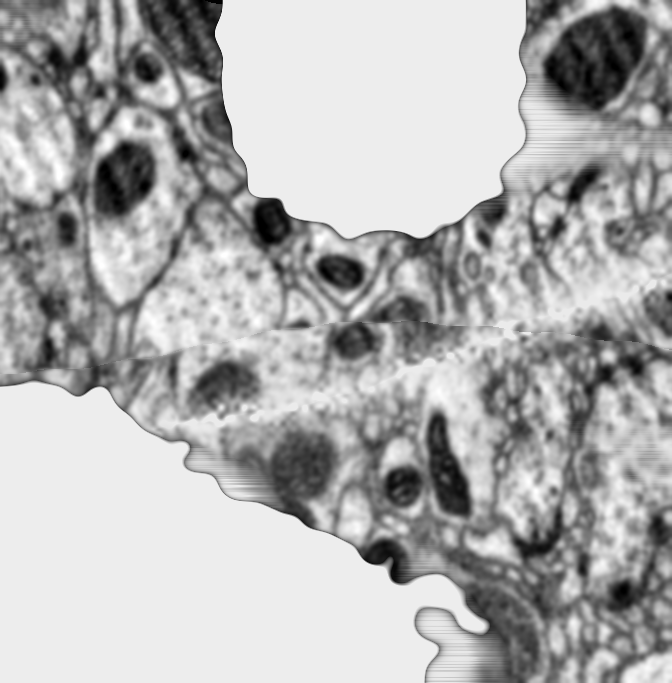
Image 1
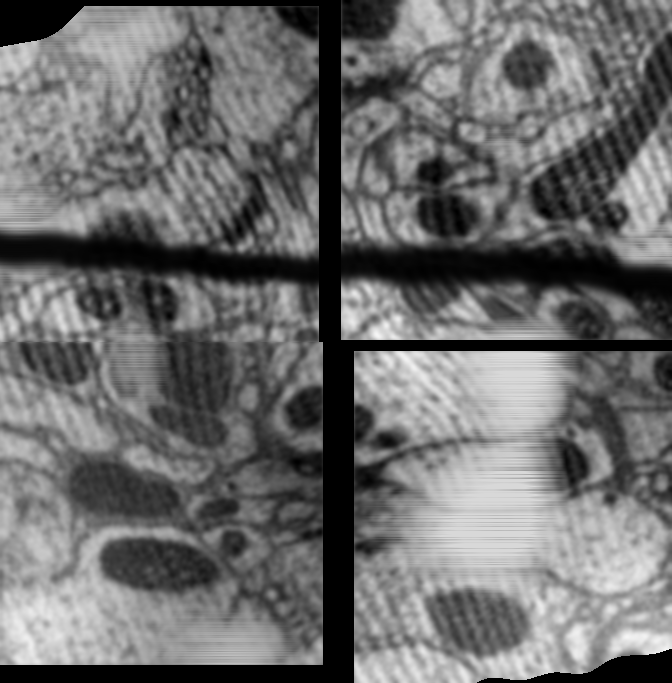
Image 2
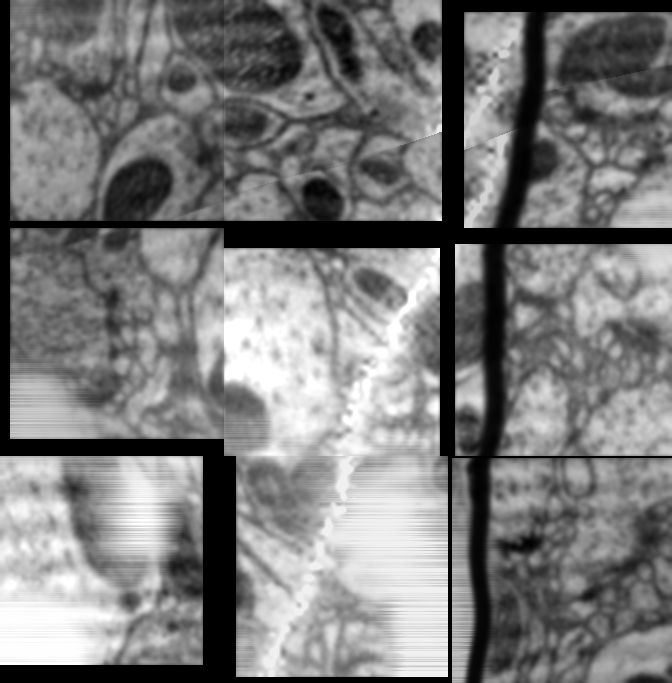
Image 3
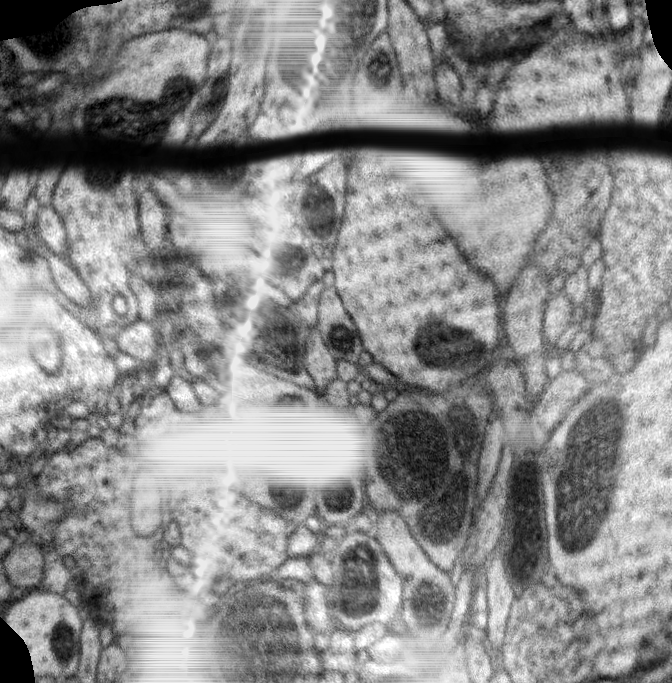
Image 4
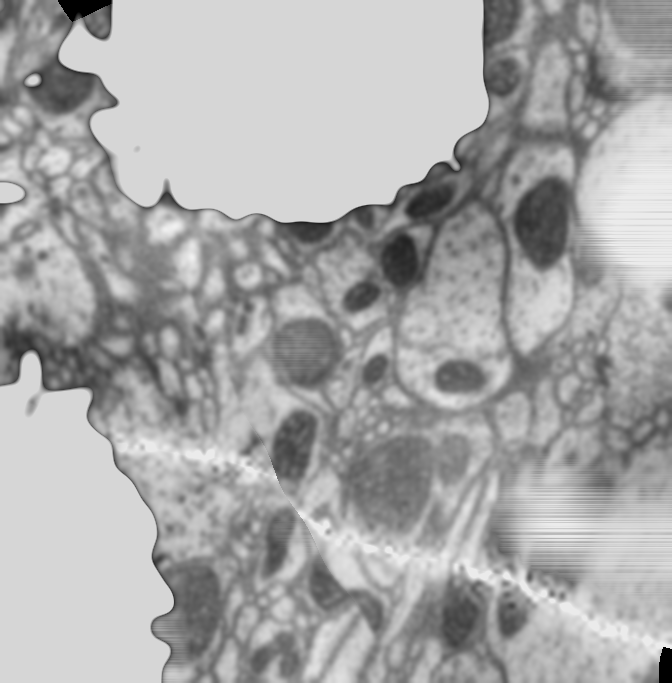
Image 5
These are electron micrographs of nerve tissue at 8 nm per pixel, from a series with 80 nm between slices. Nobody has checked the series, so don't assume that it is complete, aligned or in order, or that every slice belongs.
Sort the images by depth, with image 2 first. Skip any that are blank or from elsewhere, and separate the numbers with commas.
2, 5, 4, 3, 1

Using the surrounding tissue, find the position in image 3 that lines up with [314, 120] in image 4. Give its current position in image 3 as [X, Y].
[252, 97]

